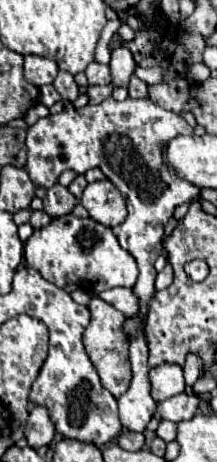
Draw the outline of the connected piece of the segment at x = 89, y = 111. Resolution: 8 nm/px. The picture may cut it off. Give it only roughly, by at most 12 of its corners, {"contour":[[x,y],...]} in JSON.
{"contour":[[106,98],[40,118],[26,170],[52,188],[100,168],[128,218],[144,326],[174,210],[200,194],[162,162],[192,126],[150,98]]}

